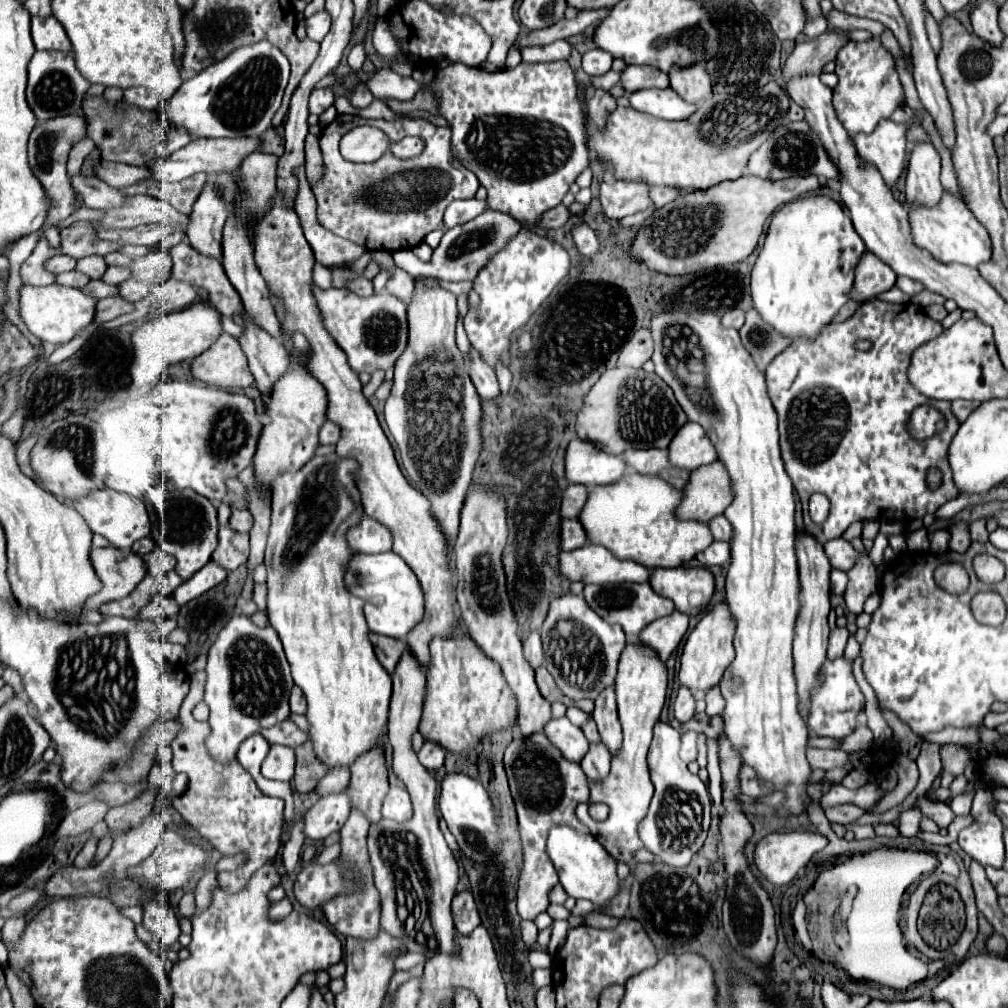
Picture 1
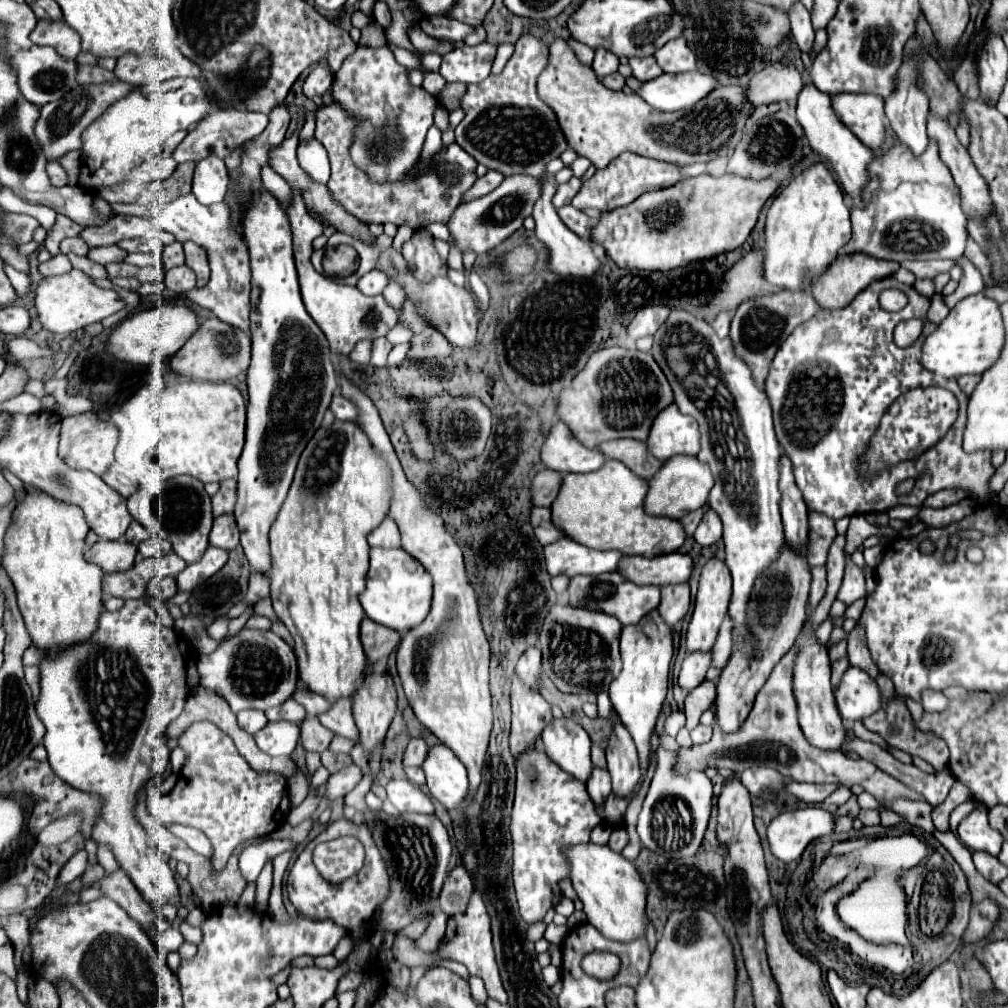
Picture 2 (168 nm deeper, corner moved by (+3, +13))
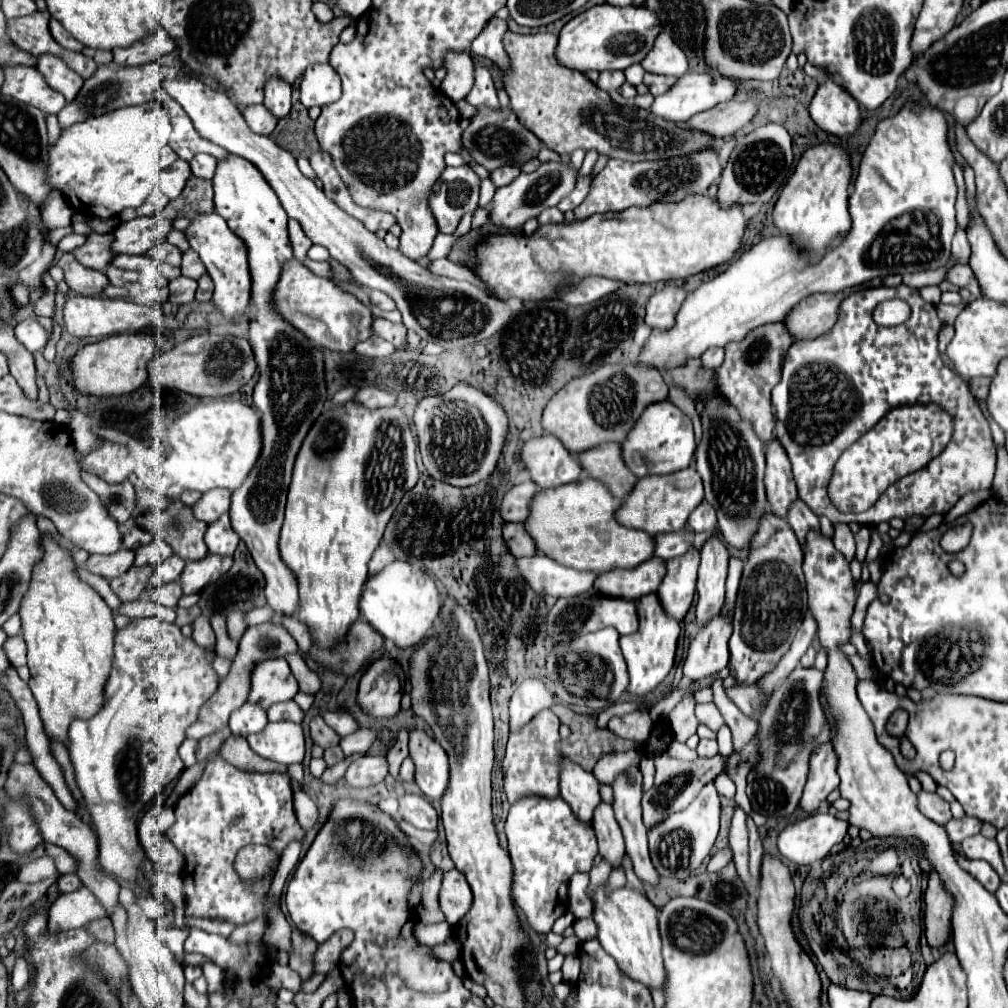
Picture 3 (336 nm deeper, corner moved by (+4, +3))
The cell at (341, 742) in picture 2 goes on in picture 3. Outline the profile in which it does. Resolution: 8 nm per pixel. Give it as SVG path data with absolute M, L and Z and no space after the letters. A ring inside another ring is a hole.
M361 729L361 731L355 731L355 733L347 735L347 737L343 737L343 739L341 739L341 743L339 743L339 747L343 749L343 753L345 753L345 755L365 753L365 751L371 747L373 739L375 739L375 731Z

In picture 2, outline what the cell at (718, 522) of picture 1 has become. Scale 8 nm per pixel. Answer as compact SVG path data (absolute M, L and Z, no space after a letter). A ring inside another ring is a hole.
M698 509L698 511L694 511L694 513L688 513L684 519L678 519L680 523L682 523L682 527L684 527L684 533L686 533L686 537L690 539L692 535L694 535L694 531L696 531L696 527L698 527L698 523L700 523L700 519L702 519L702 509Z

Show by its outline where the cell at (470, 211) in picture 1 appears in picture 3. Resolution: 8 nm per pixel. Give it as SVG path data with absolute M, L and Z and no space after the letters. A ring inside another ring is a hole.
M503 167L503 169L495 169L491 173L491 181L495 183L495 187L505 187L509 185L521 171L519 169L511 169L511 167Z

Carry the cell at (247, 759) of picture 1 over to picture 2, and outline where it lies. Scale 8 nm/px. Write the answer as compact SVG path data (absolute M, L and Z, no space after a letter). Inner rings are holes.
M240 711L236 717L238 717L238 725L244 731L248 731L250 735L254 735L256 731L260 731L268 723L264 711Z

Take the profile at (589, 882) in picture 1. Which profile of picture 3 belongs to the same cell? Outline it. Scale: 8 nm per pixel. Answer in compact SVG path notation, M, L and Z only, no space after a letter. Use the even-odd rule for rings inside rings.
M609 881L595 887L593 895L593 921L597 925L597 941L601 947L623 967L631 979L641 981L643 985L663 987L663 957L661 957L661 937L657 929L657 909L655 905L641 895L637 889L619 887L609 891Z

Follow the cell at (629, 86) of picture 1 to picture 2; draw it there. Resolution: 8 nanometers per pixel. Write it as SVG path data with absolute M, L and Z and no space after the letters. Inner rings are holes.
M634 57L630 59L630 67L632 67L632 75L640 81L652 81L662 73L654 57L642 57L642 59Z

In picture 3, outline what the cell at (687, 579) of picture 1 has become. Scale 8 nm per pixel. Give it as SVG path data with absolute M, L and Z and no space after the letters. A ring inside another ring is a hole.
M653 557L635 569L613 569L601 573L599 581L595 581L595 589L599 589L599 593L607 593L607 597L627 597L635 601L649 593L657 593L665 575L665 561L661 557Z

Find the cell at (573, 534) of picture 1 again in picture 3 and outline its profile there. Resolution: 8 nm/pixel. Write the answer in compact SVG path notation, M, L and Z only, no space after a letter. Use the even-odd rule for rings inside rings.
M507 523L503 527L503 535L507 537L507 545L515 557L533 557L537 553L537 545L533 537L527 533L525 523Z

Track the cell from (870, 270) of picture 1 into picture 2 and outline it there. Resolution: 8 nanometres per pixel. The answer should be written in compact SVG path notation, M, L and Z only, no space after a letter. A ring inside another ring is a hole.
M860 253L858 255L846 255L844 259L842 257L836 259L828 267L828 271L824 271L824 275L816 283L812 283L812 295L814 295L816 303L820 303L822 309L842 309L870 283L894 275L898 269L900 269L900 265L894 261L880 261L880 259L868 257L868 255L860 255Z

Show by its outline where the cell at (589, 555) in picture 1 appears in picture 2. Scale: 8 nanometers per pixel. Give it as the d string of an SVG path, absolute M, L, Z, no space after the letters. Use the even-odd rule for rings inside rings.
M568 537L558 539L544 547L546 571L550 577L554 575L602 575L604 571L614 571L618 567L622 553L618 551L596 551L584 547Z

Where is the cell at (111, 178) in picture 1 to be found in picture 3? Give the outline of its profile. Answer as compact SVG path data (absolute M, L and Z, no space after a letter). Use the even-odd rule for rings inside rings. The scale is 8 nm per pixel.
M175 161L165 173L159 175L159 189L169 197L175 199L183 191L183 185L187 183L187 177L191 175L187 161Z

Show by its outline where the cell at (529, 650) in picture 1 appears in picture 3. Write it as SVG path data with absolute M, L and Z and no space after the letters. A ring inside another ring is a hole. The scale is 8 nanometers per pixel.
M533 677L521 681L511 697L511 703L509 703L511 729L523 727L523 723L531 721L533 715L537 715L543 709L551 709L553 705L555 705L555 699L547 691L543 681L533 679Z

